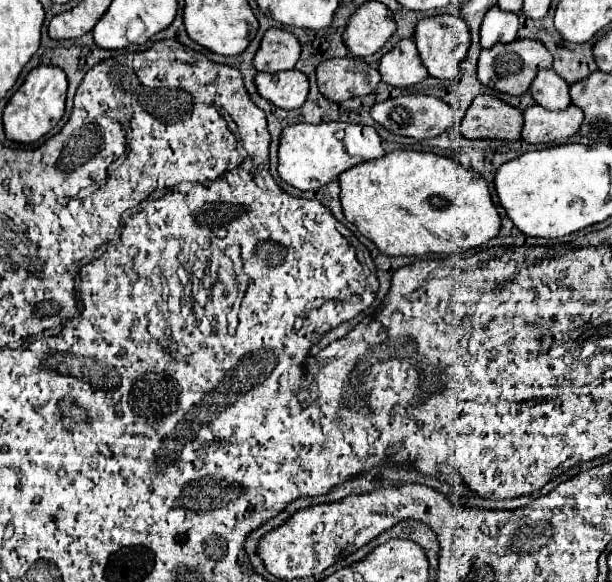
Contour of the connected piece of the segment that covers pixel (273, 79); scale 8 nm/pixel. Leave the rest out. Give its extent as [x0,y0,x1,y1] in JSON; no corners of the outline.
[255,70,309,110]

